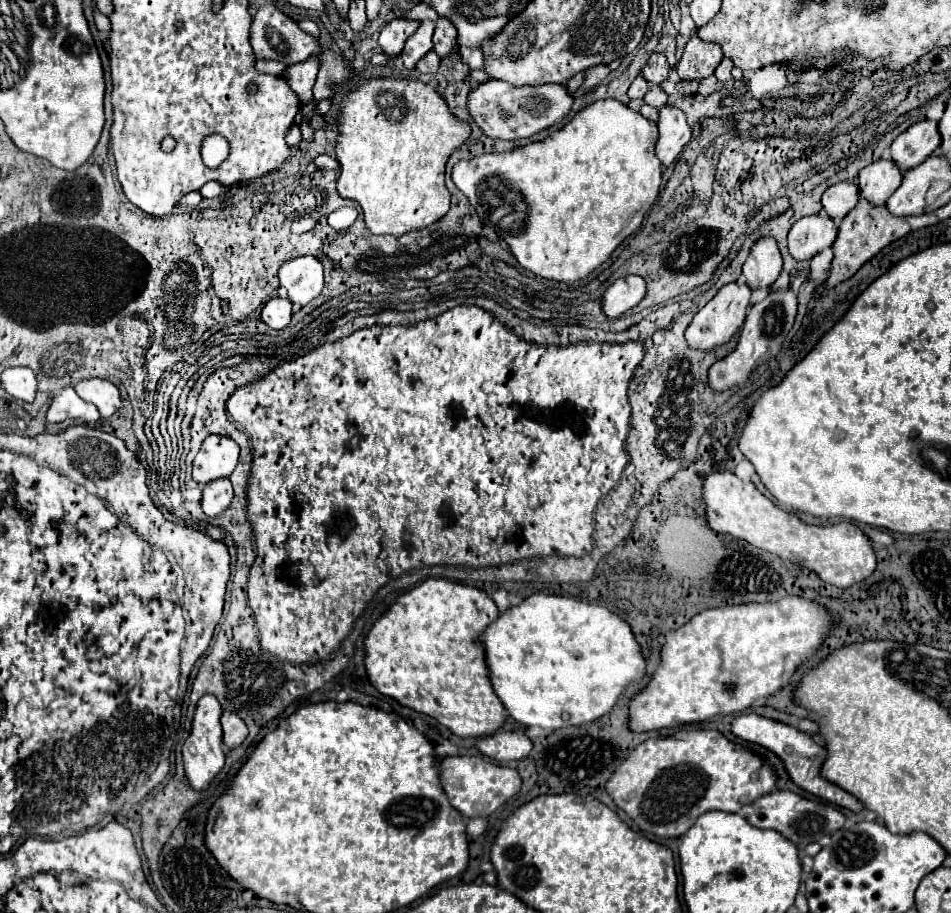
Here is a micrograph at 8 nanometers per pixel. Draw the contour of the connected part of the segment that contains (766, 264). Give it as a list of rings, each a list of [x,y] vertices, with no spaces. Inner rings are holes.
[[[761,237],[743,265],[745,283],[751,289],[771,289],[783,269],[783,259],[773,237]]]

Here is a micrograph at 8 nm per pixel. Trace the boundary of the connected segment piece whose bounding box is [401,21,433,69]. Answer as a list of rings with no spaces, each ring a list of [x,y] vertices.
[[[425,21],[425,23],[419,25],[417,33],[413,33],[411,39],[407,39],[405,49],[401,53],[401,61],[407,69],[415,69],[417,61],[433,49],[431,37],[433,37],[433,23]]]

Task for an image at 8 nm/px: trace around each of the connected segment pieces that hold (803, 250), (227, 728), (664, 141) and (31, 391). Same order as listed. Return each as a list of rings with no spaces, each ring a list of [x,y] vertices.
[[[811,215],[799,219],[789,231],[789,253],[797,261],[809,261],[819,251],[833,245],[837,225],[827,215]]]
[[[225,711],[223,717],[221,717],[221,725],[223,725],[223,743],[225,743],[227,749],[239,747],[249,735],[247,725],[235,713]]]
[[[665,105],[659,111],[659,139],[657,139],[657,157],[663,167],[669,167],[677,161],[685,145],[691,141],[691,127],[685,121],[681,109]]]
[[[9,367],[1,375],[1,385],[5,391],[21,401],[33,403],[37,395],[37,379],[35,373],[27,367]]]

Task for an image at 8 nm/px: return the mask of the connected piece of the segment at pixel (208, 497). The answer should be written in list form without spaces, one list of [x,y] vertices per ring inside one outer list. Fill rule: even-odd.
[[[229,479],[223,481],[211,481],[211,485],[205,485],[201,507],[207,517],[221,515],[233,501],[233,485]]]

